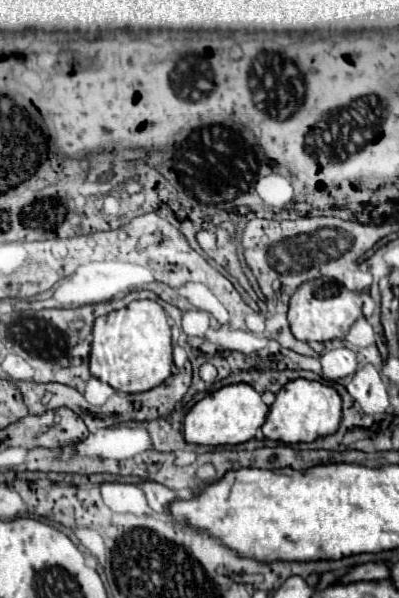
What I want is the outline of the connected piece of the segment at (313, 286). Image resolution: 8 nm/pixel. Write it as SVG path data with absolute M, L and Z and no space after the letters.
M314 279L302 283L290 299L288 321L292 333L300 341L330 341L330 339L344 339L352 323L362 315L362 301L360 295L346 289L344 285L332 279Z

